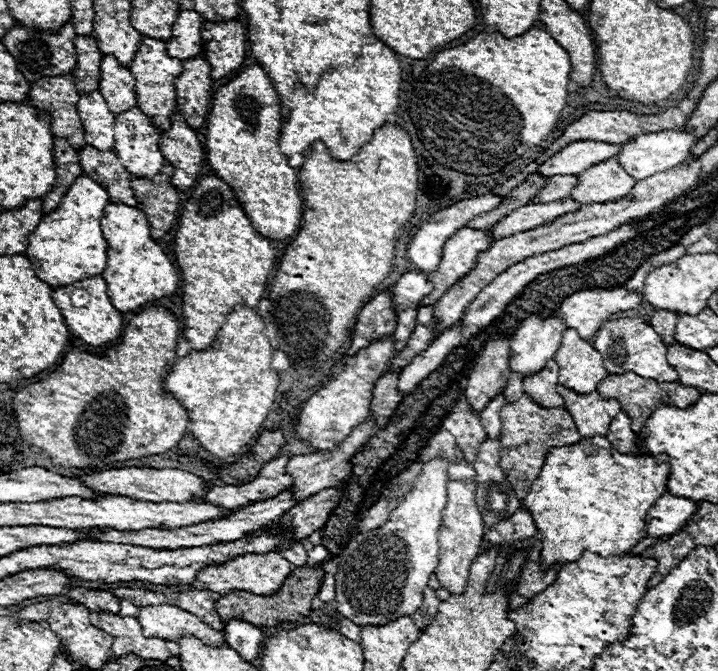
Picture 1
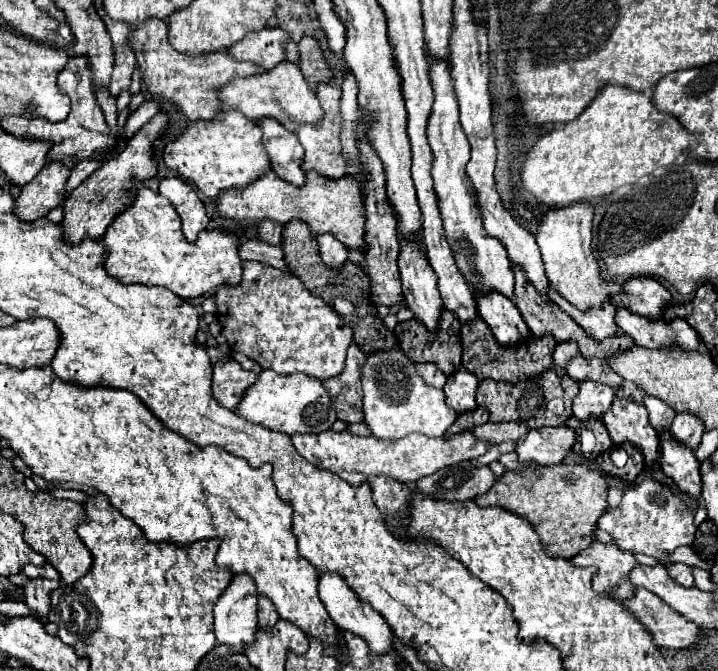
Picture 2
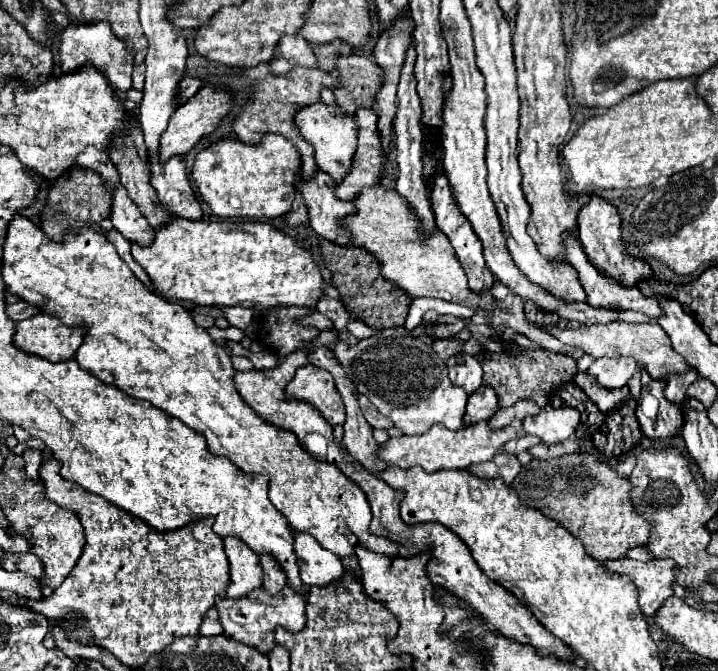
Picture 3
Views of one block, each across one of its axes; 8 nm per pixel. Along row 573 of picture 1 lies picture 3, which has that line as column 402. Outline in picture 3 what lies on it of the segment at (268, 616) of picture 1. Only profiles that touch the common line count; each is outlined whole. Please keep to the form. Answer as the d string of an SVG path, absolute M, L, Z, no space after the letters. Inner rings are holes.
M328 240L320 242L320 250L322 250L322 260L324 260L326 268L332 270L330 280L336 286L336 290L340 292L340 300L354 320L362 320L370 328L376 328L376 330L396 328L398 324L404 324L408 306L412 300L408 298L406 292L402 292L398 286L394 286L380 274L380 266L368 250L350 246L350 244L338 246Z

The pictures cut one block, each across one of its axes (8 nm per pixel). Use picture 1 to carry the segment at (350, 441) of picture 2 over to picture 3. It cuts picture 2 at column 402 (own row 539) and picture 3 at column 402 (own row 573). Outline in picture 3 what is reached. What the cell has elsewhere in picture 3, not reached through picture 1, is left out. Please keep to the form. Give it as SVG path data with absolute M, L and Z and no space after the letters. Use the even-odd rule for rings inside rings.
M478 422L472 426L462 426L460 430L448 430L440 424L432 426L428 432L420 436L400 436L390 438L386 444L378 444L376 458L384 460L388 466L398 468L412 468L420 466L424 472L438 472L438 470L462 470L470 464L478 464L484 460L494 458L500 446L512 438L522 438L522 422L512 422L504 430L490 430L486 422Z

